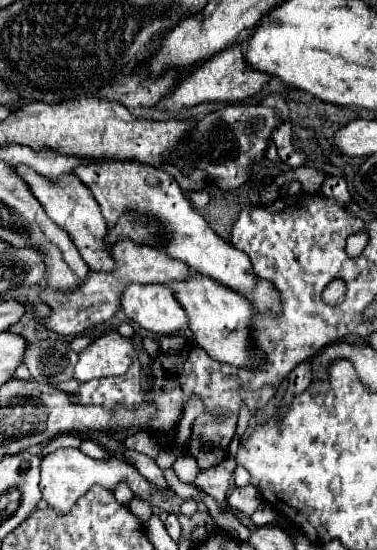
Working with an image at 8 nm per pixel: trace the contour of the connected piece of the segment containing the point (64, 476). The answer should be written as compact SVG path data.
M59 448L47 456L41 458L41 492L43 498L47 500L47 504L59 512L67 512L75 500L79 496L83 496L93 484L105 486L107 490L115 490L115 486L119 482L127 482L131 486L131 490L139 496L151 496L157 494L157 486L151 484L149 480L145 480L133 466L129 466L125 460L119 458L109 458L109 460L93 460L89 456L85 456L81 450L75 448Z

